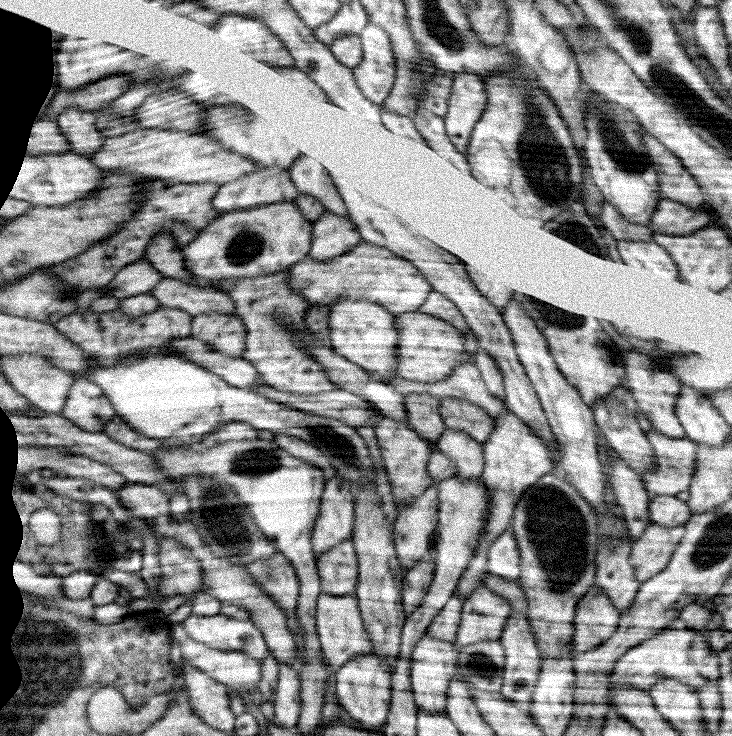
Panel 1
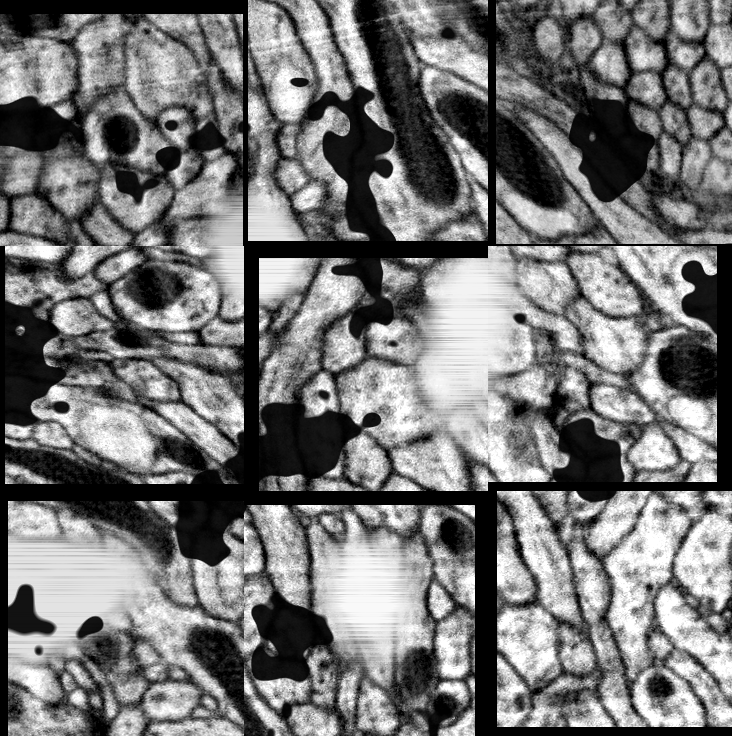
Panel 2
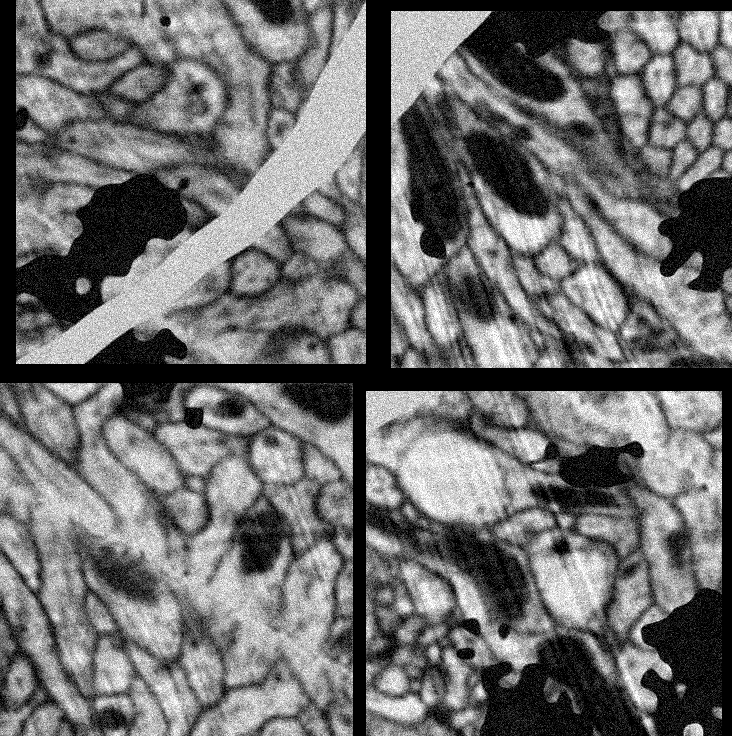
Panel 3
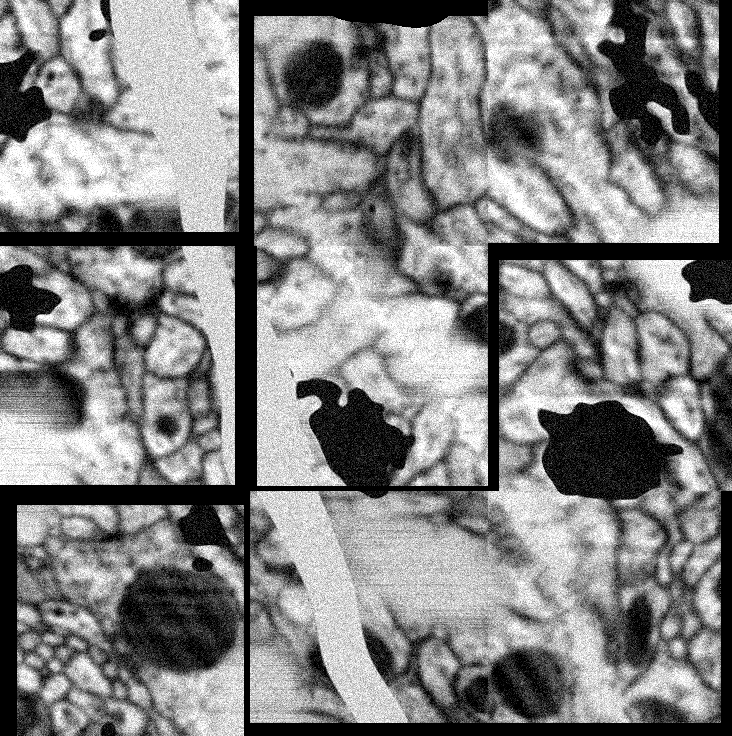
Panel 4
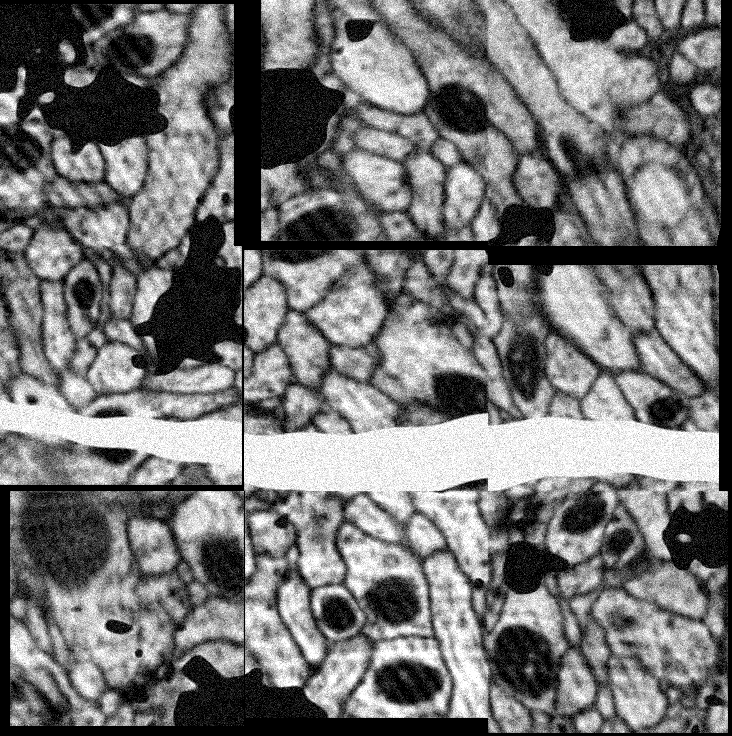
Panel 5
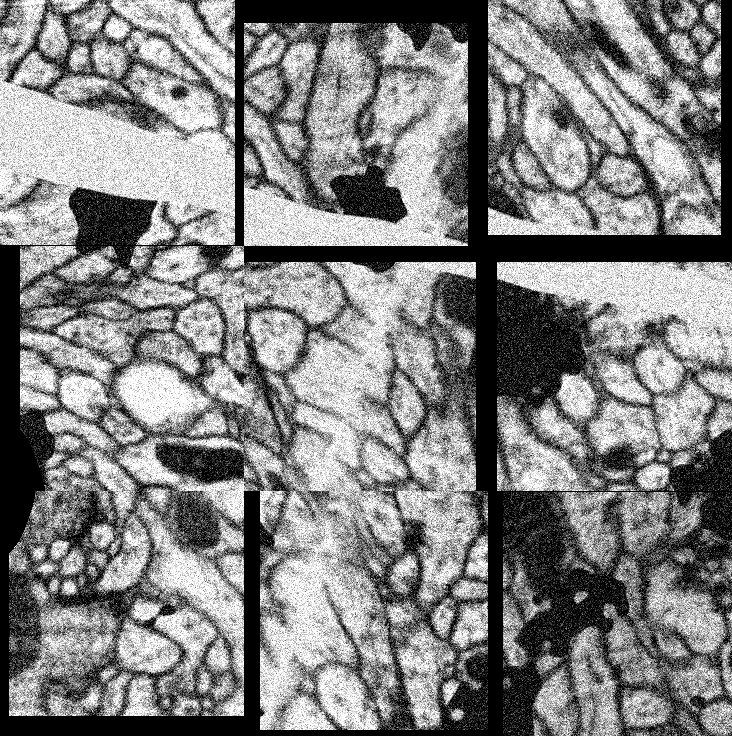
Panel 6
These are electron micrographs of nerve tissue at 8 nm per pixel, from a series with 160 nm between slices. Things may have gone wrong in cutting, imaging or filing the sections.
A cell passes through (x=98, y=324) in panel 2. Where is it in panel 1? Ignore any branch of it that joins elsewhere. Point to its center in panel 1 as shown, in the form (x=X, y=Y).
(x=137, y=278)

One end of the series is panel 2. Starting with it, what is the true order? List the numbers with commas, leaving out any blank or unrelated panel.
2, 3, 1, 6, 5, 4

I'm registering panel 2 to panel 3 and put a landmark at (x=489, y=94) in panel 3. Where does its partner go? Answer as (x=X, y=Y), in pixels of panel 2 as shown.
(x=475, y=71)

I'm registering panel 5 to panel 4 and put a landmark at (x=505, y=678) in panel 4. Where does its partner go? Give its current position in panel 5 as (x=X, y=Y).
(x=368, y=593)

